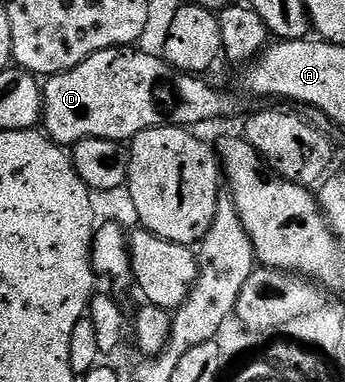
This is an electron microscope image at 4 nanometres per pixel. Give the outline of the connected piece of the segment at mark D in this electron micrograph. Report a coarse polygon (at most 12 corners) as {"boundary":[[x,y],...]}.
{"boundary":[[134,45],[42,87],[45,134],[130,141],[245,109]]}

